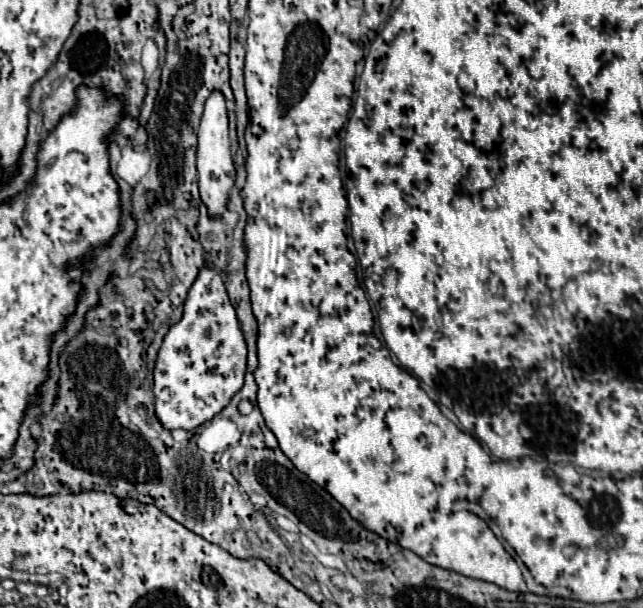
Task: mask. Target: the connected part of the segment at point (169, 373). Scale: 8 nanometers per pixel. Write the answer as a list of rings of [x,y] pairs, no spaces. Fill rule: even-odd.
[[[205,263],[189,289],[183,317],[163,339],[155,361],[155,415],[165,429],[195,429],[211,421],[243,387],[247,347],[221,273]]]

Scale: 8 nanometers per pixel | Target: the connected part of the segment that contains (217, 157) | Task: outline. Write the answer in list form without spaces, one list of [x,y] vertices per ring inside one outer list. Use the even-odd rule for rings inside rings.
[[[211,93],[205,103],[205,111],[201,117],[201,127],[197,133],[197,175],[199,175],[199,195],[207,207],[211,217],[221,217],[229,203],[229,191],[235,183],[235,167],[229,149],[229,135],[227,135],[227,111],[225,99],[221,93]]]

